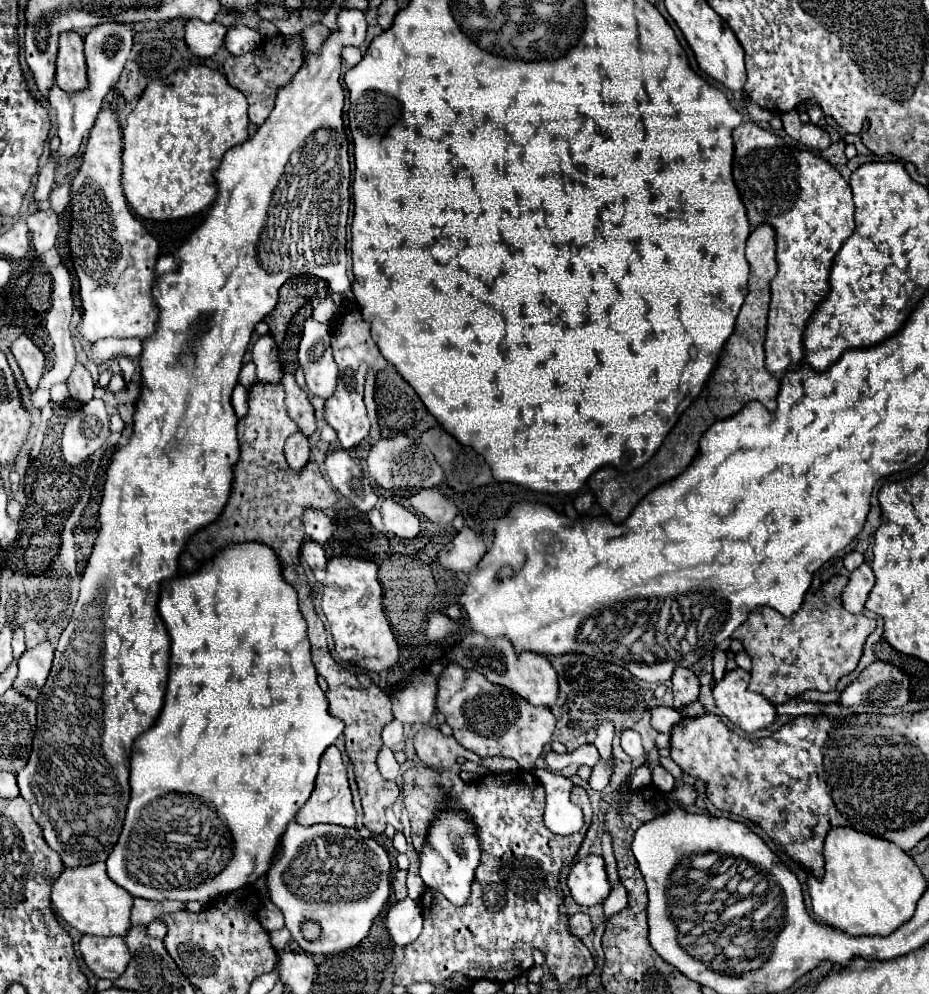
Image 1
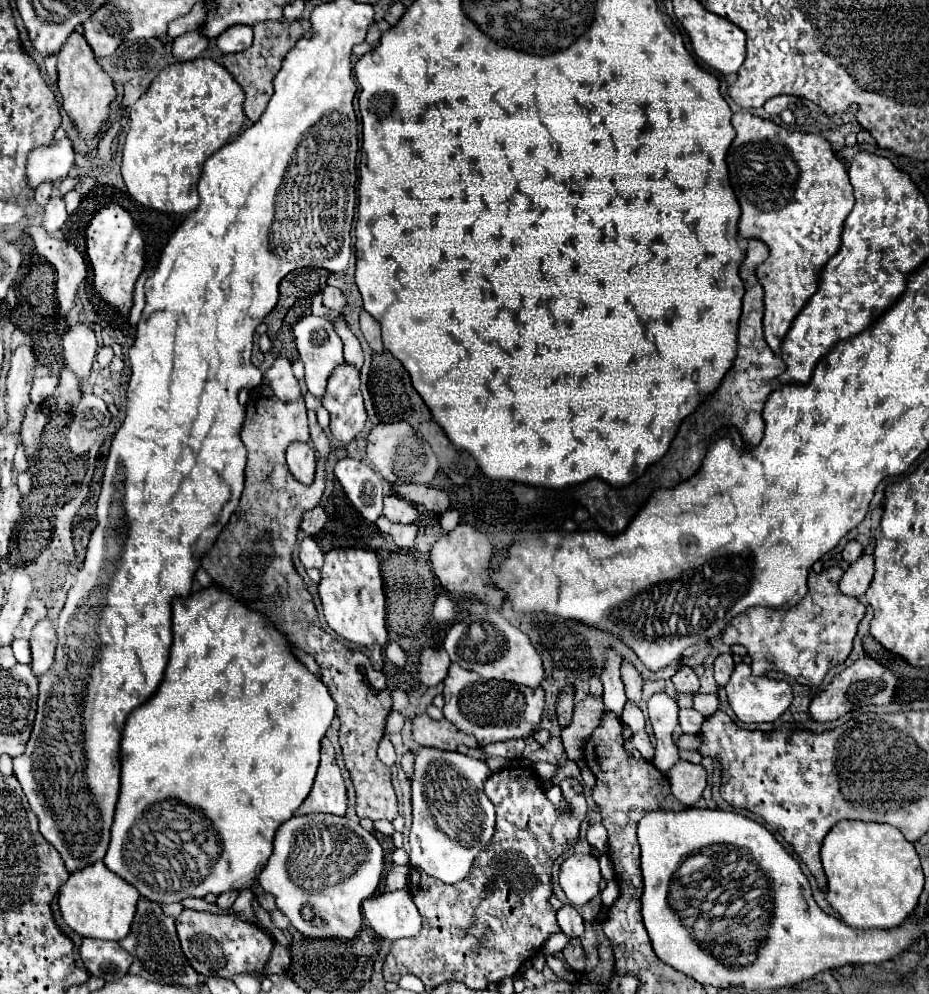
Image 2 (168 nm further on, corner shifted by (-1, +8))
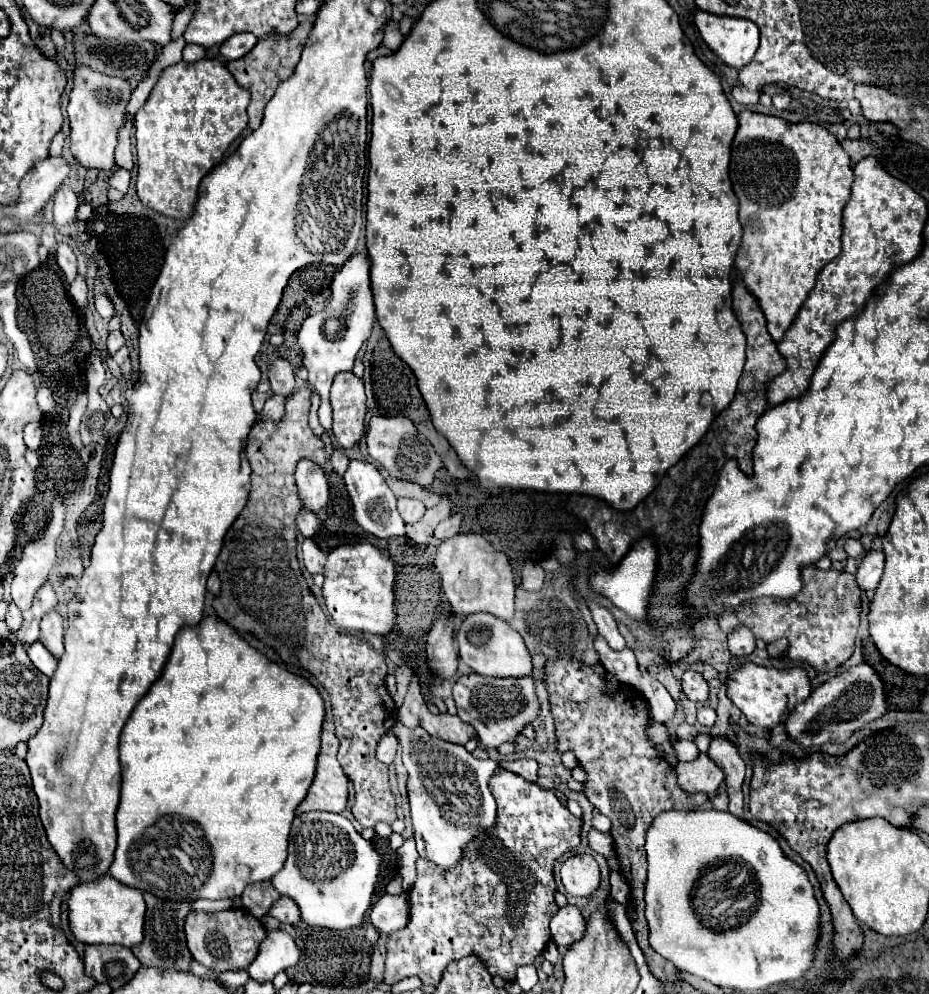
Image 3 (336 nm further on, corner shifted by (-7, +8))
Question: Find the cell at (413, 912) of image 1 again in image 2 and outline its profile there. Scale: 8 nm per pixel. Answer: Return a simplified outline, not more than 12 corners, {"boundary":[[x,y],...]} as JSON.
{"boundary":[[409,889],[363,903],[363,915],[385,939],[413,937],[421,915]]}

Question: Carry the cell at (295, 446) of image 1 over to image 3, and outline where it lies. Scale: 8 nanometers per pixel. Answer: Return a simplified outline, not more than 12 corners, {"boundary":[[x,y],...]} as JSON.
{"boundary":[[301,459],[295,481],[303,505],[319,511],[329,497],[323,469]]}

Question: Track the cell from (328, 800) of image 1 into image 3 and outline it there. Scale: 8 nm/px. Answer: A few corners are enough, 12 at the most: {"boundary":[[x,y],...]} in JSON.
{"boundary":[[321,733],[317,773],[297,813],[347,807],[347,775],[339,741]]}

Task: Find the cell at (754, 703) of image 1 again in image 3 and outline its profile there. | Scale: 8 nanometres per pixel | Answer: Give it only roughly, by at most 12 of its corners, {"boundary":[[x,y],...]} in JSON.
{"boundary":[[745,663],[727,695],[749,723],[773,729],[809,697],[803,669]]}

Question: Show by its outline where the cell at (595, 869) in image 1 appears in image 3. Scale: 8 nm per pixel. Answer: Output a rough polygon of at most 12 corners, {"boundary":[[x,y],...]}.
{"boundary":[[573,855],[561,865],[569,895],[591,897],[601,871],[591,855]]}

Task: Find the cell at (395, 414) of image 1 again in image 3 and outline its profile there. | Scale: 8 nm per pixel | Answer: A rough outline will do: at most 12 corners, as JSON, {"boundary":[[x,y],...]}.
{"boundary":[[381,339],[371,357],[381,415],[429,419],[417,379]]}

